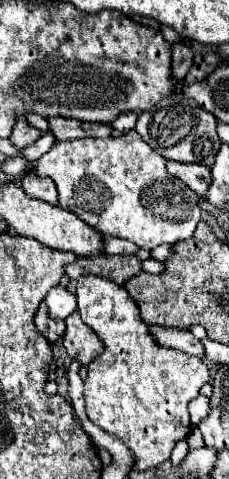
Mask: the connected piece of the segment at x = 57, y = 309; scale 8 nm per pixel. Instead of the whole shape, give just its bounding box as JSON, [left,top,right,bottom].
[46,286,76,320]

